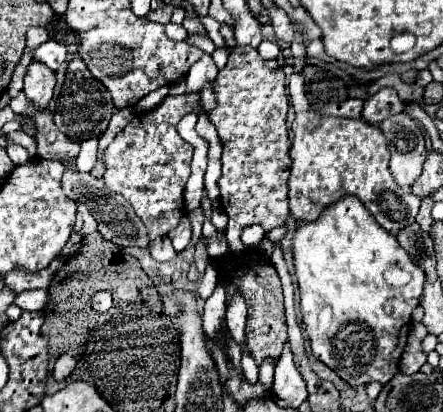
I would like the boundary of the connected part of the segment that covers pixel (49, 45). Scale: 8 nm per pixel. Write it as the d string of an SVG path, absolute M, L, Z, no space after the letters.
M50 39L32 51L32 59L38 63L44 63L48 69L56 71L66 61L66 45Z

